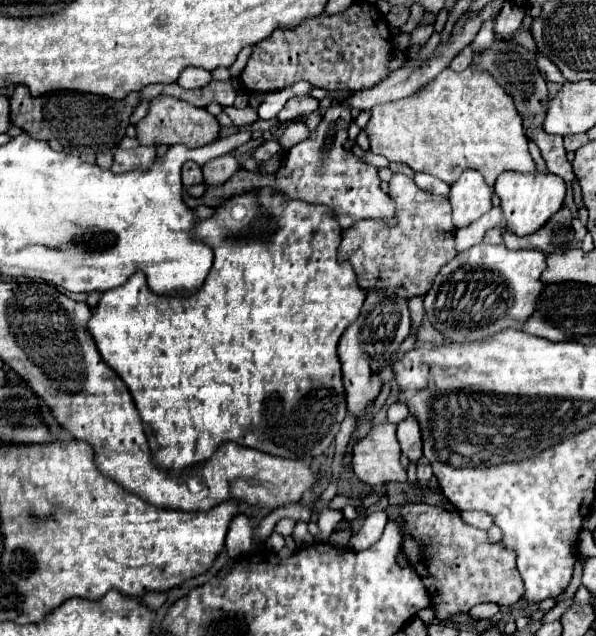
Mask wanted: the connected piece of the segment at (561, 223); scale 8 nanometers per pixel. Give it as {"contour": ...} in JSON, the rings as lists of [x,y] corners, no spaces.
{"contour":[[[560,209],[542,229],[526,237],[516,237],[504,231],[504,243],[510,249],[540,249],[544,253],[564,253],[574,245],[572,213],[570,209]]]}

